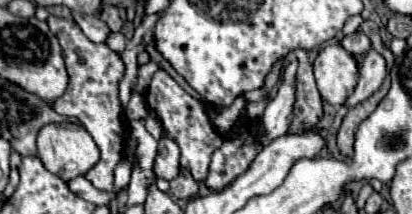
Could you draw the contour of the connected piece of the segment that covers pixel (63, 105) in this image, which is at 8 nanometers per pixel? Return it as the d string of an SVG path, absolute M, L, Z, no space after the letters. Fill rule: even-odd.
M49 17L49 29L57 35L63 51L65 51L65 65L69 73L69 87L67 91L55 101L55 111L67 117L77 117L83 127L91 133L100 150L100 160L85 179L91 181L97 189L113 193L113 169L121 161L123 137L125 137L125 121L121 119L121 103L119 103L119 79L123 77L123 61L121 57L111 51L105 43L91 43L79 25L73 19L63 17Z

